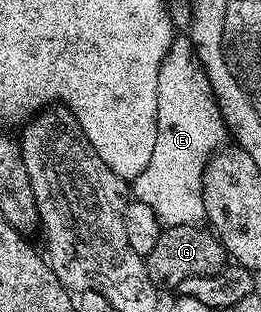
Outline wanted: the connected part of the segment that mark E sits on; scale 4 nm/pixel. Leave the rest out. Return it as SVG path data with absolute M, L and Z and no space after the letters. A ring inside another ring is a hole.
M175 36L160 63L156 83L156 148L152 151L152 159L148 159L148 167L144 167L144 171L140 171L140 175L133 178L133 196L148 203L148 207L152 207L163 226L199 224L206 215L202 198L202 173L206 170L207 161L223 148L227 141L226 124L220 115L220 107L216 103L198 53L194 50L189 36Z

